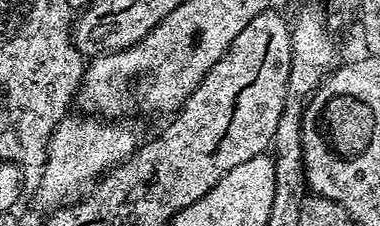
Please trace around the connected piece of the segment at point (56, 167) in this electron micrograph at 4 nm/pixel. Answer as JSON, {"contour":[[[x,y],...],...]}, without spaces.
{"contour":[[[91,116],[62,118],[47,148],[47,163],[41,168],[35,198],[46,208],[58,208],[68,200],[84,197],[85,191],[108,170],[134,154],[137,149],[135,134],[127,126],[113,120],[96,120]]]}

